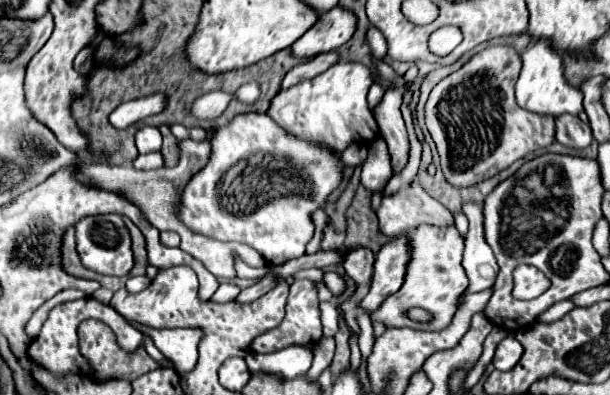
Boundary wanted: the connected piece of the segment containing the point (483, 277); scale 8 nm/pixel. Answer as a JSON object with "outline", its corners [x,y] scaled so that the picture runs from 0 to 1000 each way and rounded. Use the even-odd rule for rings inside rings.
{"outline":[[[761,514],[761,539],[770,559],[770,585],[764,595],[764,625],[761,625],[761,681],[770,706],[770,722],[764,742],[780,742],[807,727],[816,696],[816,666],[807,646],[807,630],[793,610],[793,575],[790,575],[790,519],[780,514]]]}

